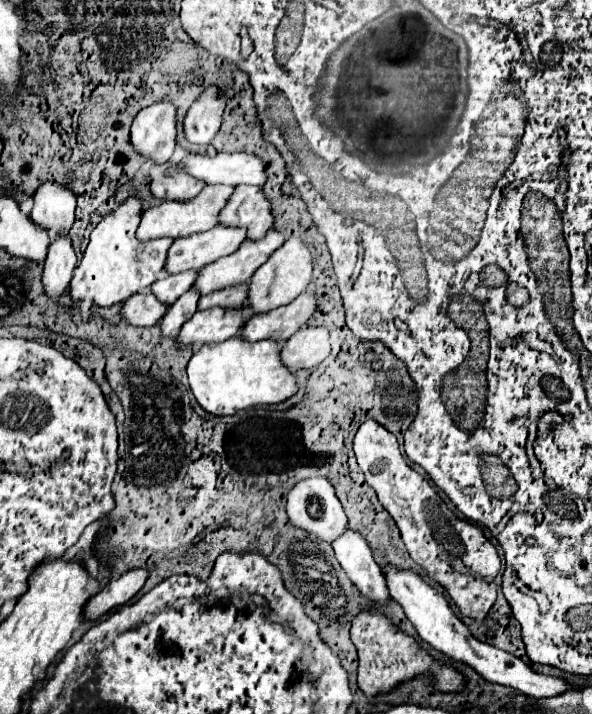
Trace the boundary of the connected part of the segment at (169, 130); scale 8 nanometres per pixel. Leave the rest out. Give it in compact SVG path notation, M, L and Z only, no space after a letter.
M158 102L144 108L132 124L130 142L134 150L154 164L164 164L174 152L176 138L176 108L168 102Z

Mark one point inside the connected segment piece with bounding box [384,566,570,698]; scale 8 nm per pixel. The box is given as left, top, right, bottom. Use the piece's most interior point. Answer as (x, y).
(432, 617)

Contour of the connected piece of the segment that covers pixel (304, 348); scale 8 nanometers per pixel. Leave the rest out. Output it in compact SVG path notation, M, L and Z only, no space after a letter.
M306 326L298 330L290 340L282 344L280 350L282 364L292 372L302 368L310 370L318 366L328 354L330 354L328 330L322 326Z

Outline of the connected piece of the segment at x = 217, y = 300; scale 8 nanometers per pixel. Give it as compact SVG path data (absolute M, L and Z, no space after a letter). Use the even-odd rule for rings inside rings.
M240 284L236 288L224 288L220 292L212 292L208 296L202 296L198 302L198 310L210 310L210 308L224 308L224 310L238 310L242 308L246 300L248 284Z

